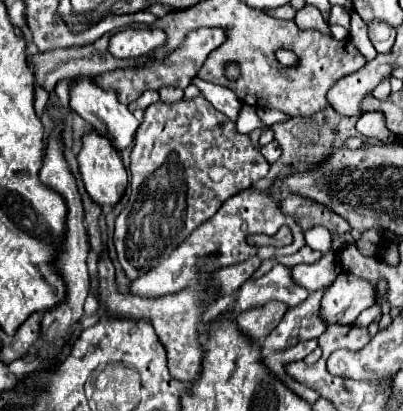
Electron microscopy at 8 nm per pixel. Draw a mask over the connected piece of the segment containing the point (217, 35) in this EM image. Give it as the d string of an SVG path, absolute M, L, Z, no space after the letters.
M199 27L199 29L191 31L191 33L185 37L185 41L181 43L181 47L175 49L173 53L169 53L169 57L165 57L165 61L151 61L151 63L147 63L147 65L143 65L143 67L139 67L139 69L137 69L137 67L115 69L115 71L109 71L109 73L99 75L99 77L95 77L95 79L97 79L97 83L99 83L101 87L105 87L105 89L115 89L117 95L119 95L119 101L125 103L125 105L133 103L133 101L135 101L143 91L147 91L147 89L161 89L161 87L165 87L165 85L179 85L181 89L185 89L185 87L191 85L191 81L197 77L197 73L201 71L201 67L203 67L205 59L209 57L209 53L211 53L213 49L217 49L221 43L225 43L225 39L227 39L227 35L225 35L225 31L219 29L219 27L211 27L211 29Z

